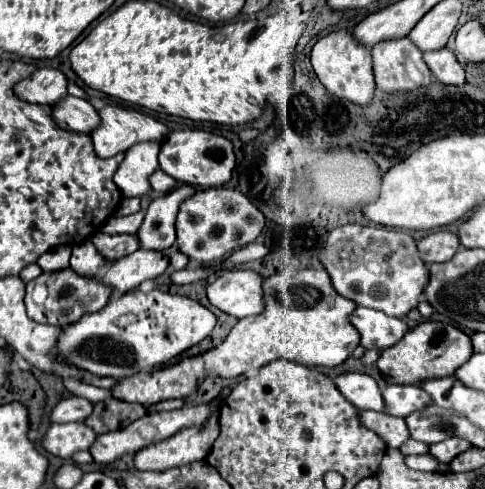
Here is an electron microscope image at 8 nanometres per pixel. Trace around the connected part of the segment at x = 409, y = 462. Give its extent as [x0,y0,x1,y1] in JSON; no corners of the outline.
[404,454,438,472]

